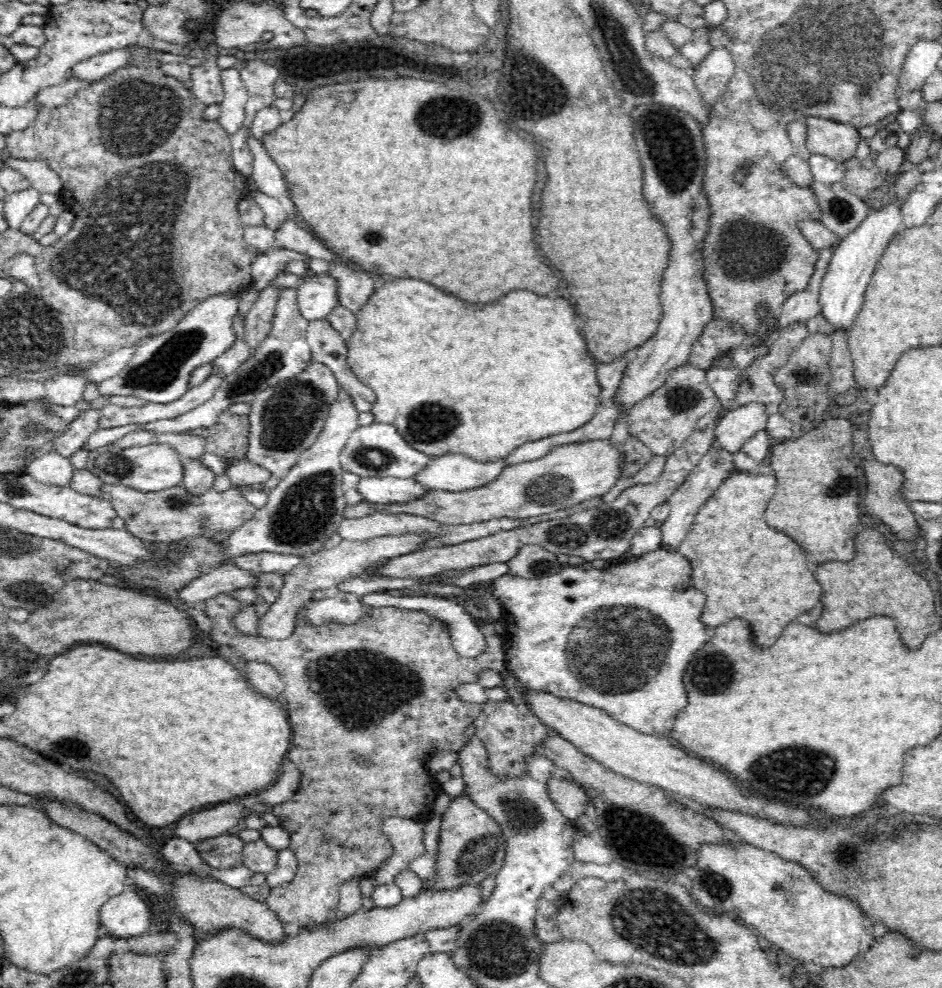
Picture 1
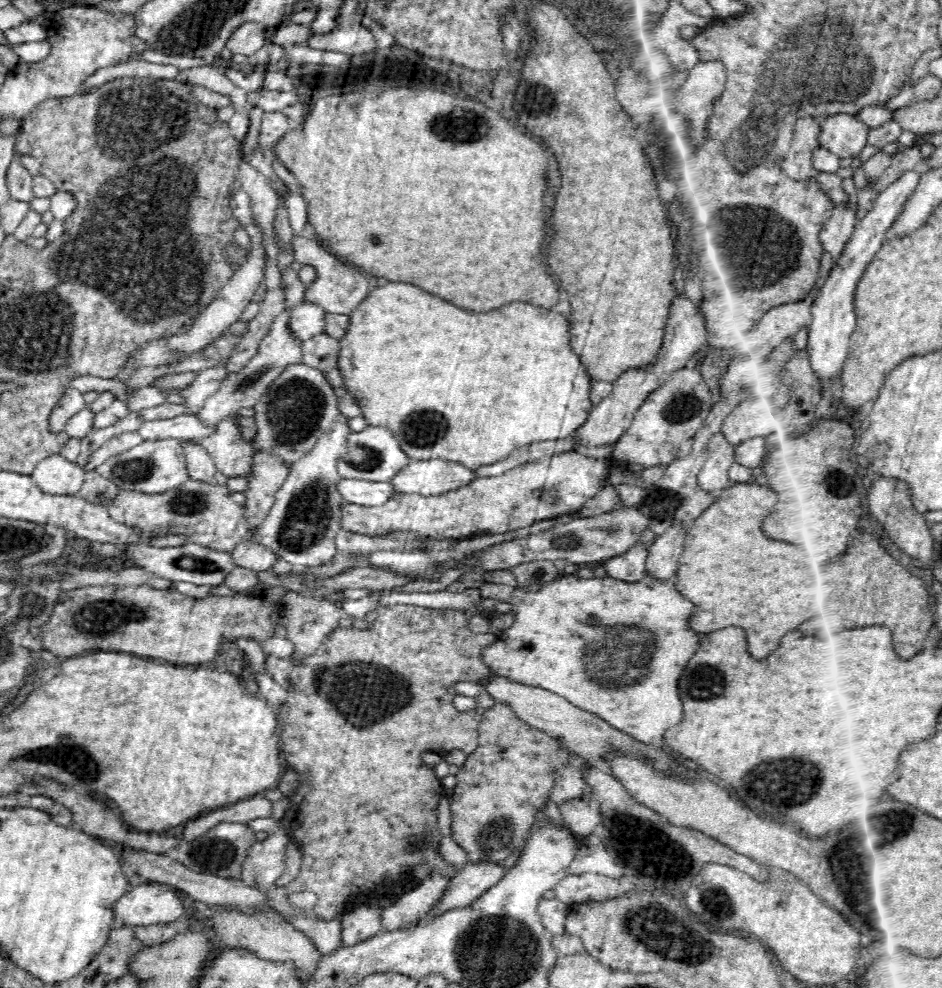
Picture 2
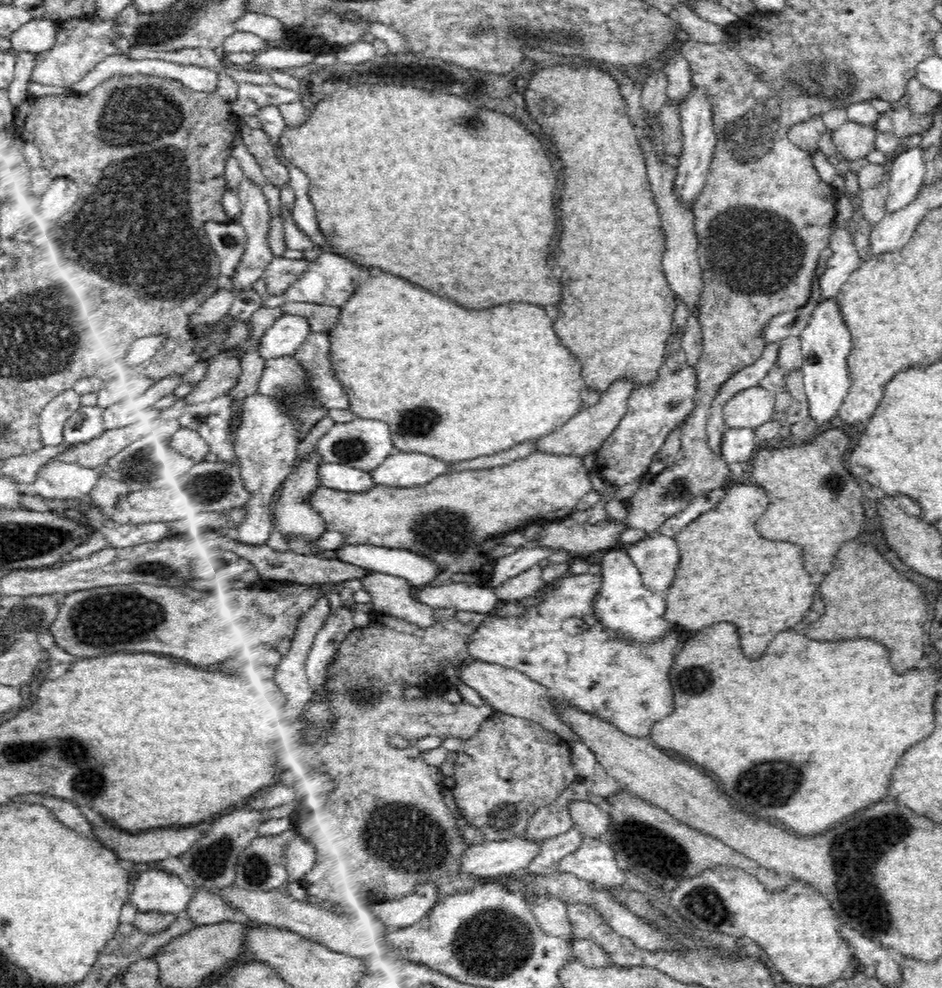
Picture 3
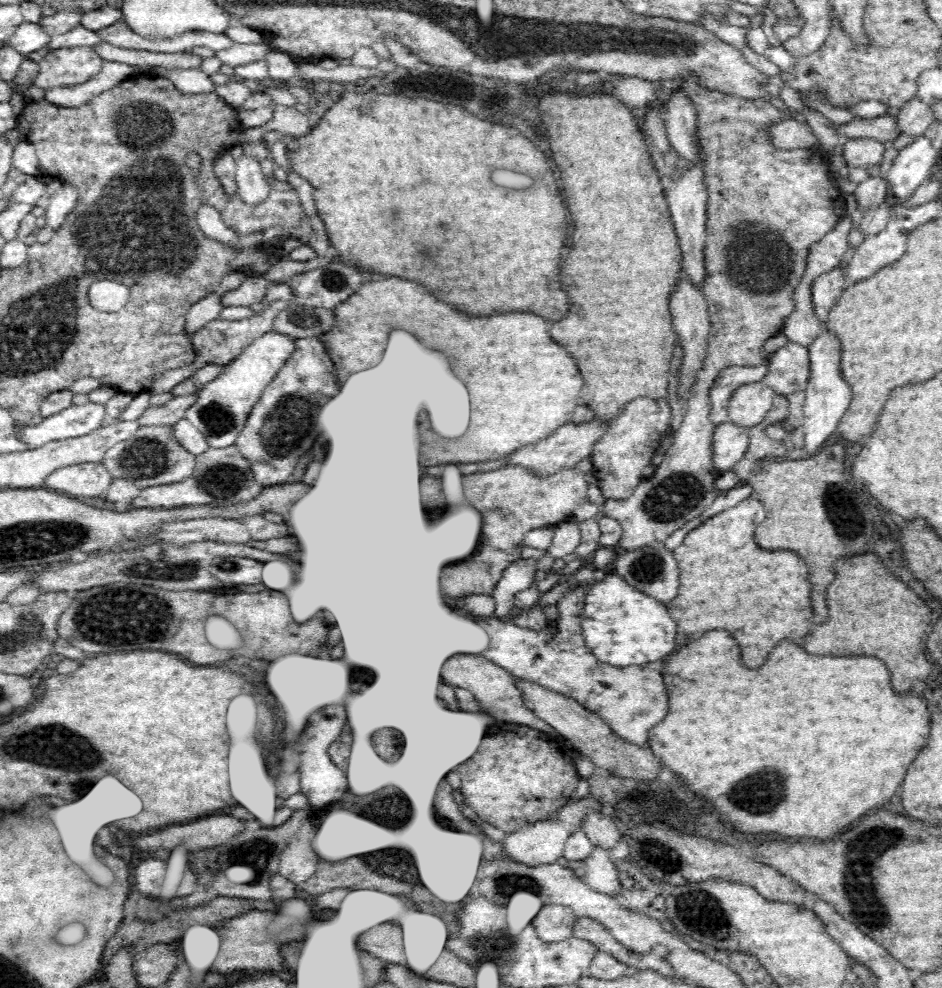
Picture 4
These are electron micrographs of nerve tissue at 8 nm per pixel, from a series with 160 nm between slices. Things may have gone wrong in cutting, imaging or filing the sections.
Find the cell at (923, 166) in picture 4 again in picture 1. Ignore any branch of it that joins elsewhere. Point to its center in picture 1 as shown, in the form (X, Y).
(854, 261)

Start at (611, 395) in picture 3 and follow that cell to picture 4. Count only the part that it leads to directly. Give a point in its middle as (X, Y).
(569, 445)

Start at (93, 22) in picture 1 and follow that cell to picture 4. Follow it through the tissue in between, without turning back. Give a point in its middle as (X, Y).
(60, 68)

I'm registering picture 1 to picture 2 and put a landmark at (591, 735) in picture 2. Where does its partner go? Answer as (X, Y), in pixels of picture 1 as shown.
(590, 731)

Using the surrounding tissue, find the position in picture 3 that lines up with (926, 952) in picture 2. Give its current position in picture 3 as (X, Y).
(925, 953)

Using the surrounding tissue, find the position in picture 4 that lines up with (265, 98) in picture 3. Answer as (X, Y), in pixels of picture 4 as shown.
(267, 101)

